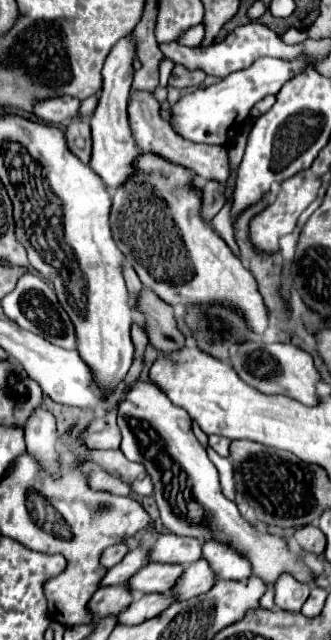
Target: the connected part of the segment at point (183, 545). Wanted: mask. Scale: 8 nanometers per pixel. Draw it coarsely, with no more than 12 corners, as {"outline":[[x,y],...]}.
{"outline":[[160,534],[148,562],[188,566],[202,544],[192,538]]}

